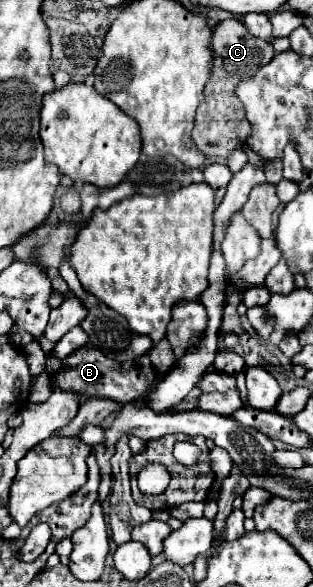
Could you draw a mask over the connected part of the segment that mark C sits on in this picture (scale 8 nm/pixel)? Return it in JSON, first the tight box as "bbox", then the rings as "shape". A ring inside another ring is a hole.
{"bbox":[193,18,275,158],"shape":[[[231,18],[223,20],[213,30],[213,50],[215,50],[215,64],[211,80],[205,86],[205,102],[197,110],[195,128],[193,128],[193,140],[197,148],[207,158],[227,158],[229,152],[235,148],[241,148],[251,134],[251,124],[245,118],[243,104],[235,96],[235,86],[239,80],[253,76],[261,66],[269,64],[275,56],[273,44],[269,40],[259,40],[243,28],[243,22]]]}

